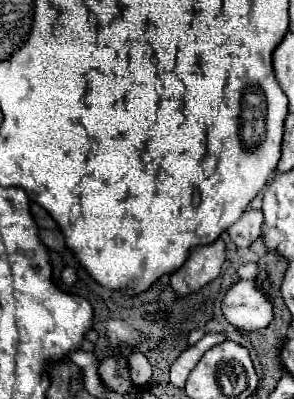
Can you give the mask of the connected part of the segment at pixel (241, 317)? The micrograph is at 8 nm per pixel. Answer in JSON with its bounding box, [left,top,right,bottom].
[222,280,274,332]

